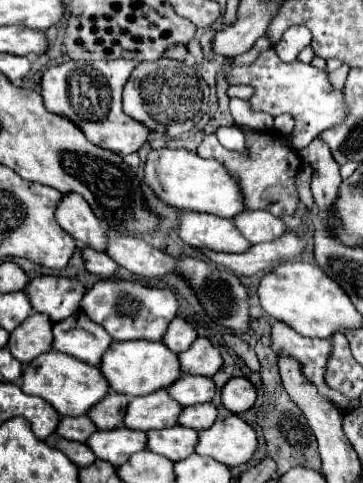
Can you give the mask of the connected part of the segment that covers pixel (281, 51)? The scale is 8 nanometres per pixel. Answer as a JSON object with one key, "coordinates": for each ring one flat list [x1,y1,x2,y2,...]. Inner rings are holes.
{"coordinates":[[297,25,297,27,289,27,289,29,281,35,281,39,273,45,273,49,277,51,277,55,279,55,283,61,289,63,289,61,297,59,299,51,301,51,303,47,307,47,309,41,311,41,311,33,309,33,305,27]]}

